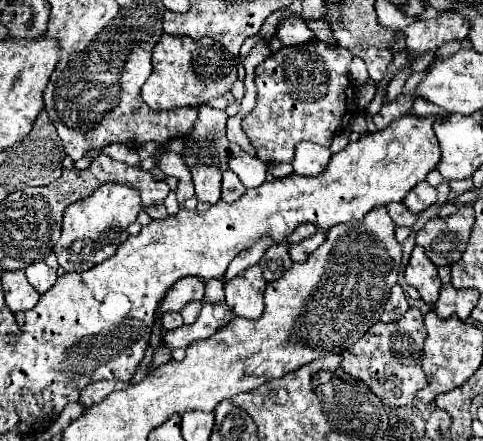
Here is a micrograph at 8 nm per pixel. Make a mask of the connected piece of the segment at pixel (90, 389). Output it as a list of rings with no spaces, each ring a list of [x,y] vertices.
[[[92,382],[84,390],[80,390],[80,404],[84,408],[90,408],[104,400],[112,390],[126,390],[128,382]]]

